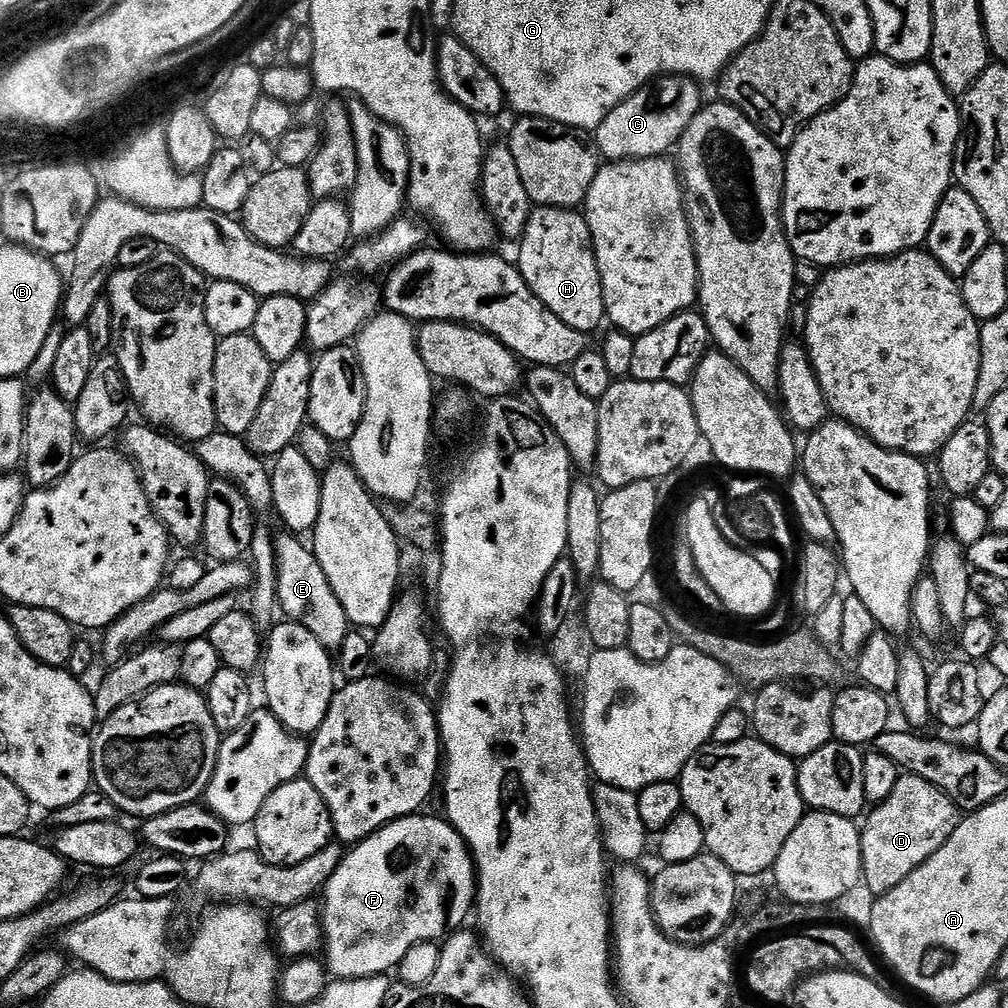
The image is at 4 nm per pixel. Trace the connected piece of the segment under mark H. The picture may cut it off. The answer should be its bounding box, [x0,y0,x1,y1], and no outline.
[518,207,605,333]

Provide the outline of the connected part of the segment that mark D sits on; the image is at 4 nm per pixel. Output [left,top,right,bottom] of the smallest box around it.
[860,775,958,897]

